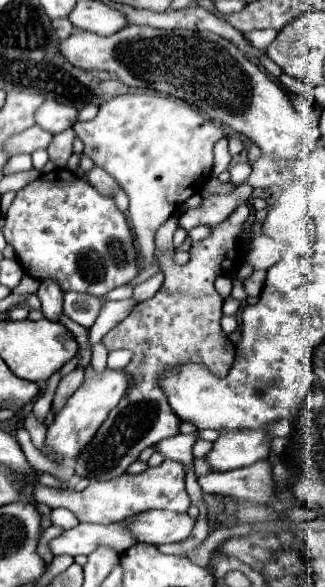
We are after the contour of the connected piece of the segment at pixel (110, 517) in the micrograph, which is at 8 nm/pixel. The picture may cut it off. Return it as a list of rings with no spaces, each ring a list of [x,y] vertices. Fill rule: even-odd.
[[[164,460],[156,468],[148,468],[142,474],[124,474],[108,482],[92,482],[82,492],[76,490],[54,490],[46,488],[38,482],[32,484],[32,498],[36,502],[48,504],[50,508],[64,506],[76,514],[80,522],[94,522],[94,524],[112,524],[120,522],[126,516],[144,512],[148,508],[160,508],[160,510],[172,510],[172,512],[186,512],[188,510],[188,494],[184,486],[186,478],[186,466],[174,460]]]

